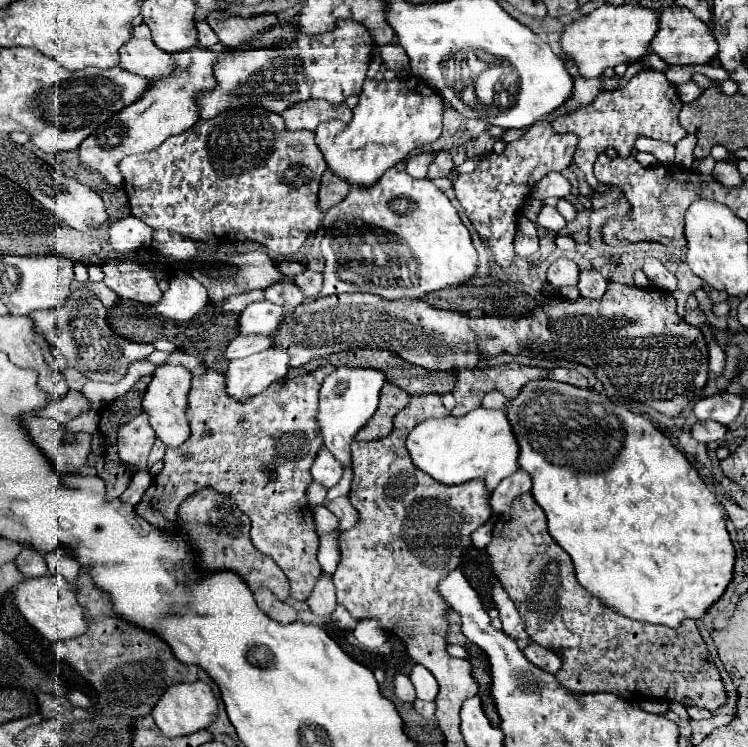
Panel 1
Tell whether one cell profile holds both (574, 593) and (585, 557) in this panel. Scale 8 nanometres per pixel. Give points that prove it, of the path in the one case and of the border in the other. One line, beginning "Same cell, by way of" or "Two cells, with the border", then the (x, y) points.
Two cells, with the border (552, 537), (556, 544), (565, 553), (570, 555), (578, 582), (590, 594), (597, 596), (606, 606), (611, 608)

